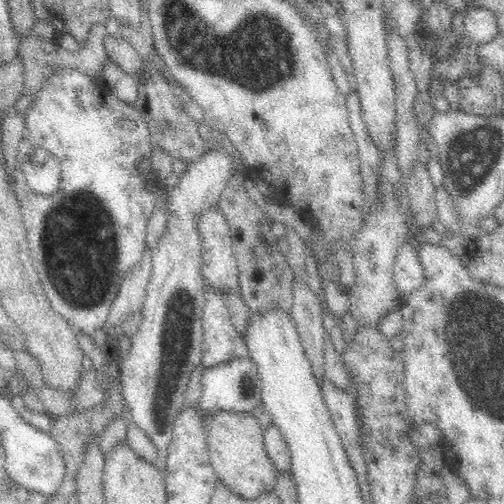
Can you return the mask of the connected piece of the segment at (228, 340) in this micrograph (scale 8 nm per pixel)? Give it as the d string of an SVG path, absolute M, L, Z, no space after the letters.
M207 291L201 321L203 369L212 369L233 358L248 356L247 345L233 327L229 310L220 293Z

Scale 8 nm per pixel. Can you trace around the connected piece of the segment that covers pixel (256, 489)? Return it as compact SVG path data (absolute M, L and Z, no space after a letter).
M222 410L208 412L201 416L201 427L204 433L204 441L208 446L208 457L211 467L230 491L240 495L242 498L252 498L275 488L277 474L290 471L290 452L284 441L279 428L271 422L264 428L254 416L249 413L230 413Z

